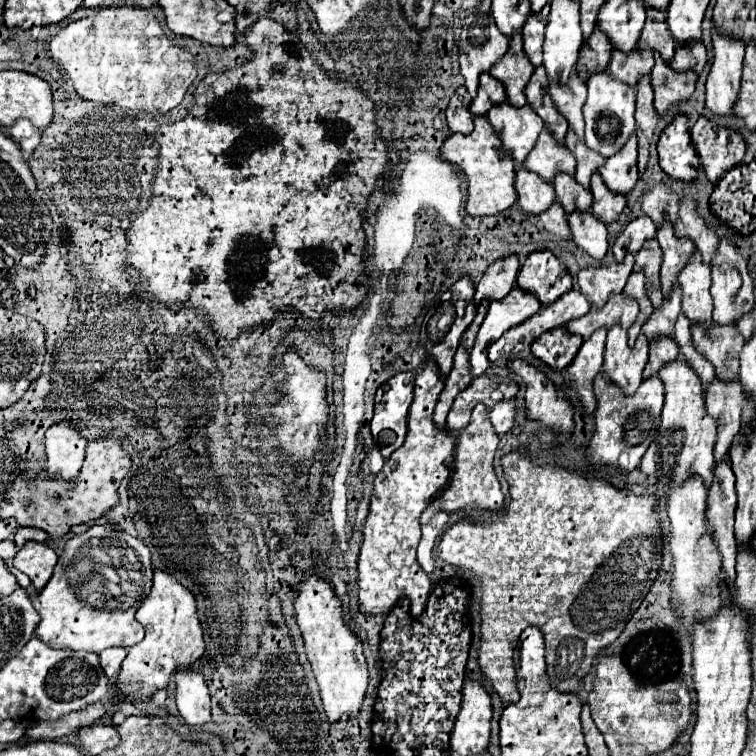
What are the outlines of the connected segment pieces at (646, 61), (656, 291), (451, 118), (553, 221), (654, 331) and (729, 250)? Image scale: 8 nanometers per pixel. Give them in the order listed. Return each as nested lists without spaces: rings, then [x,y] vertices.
[[[614,47],[610,59],[610,71],[614,73],[614,77],[620,81],[628,81],[628,85],[632,87],[644,73],[652,71],[652,65],[654,65],[654,57],[650,49],[644,51],[634,49],[630,53],[622,53],[620,49]]]
[[[648,239],[646,245],[635,255],[633,272],[646,273],[646,291],[652,305],[660,305],[662,291],[660,291],[660,265],[662,265],[662,249],[656,239]]]
[[[458,87],[458,91],[454,93],[454,97],[450,99],[450,105],[446,109],[446,121],[448,121],[448,127],[452,133],[472,133],[472,121],[474,121],[474,115],[470,113],[470,101],[472,97],[468,95],[466,87]]]
[[[554,201],[548,211],[538,215],[538,227],[544,229],[544,231],[550,231],[550,233],[556,233],[564,239],[572,239],[572,231],[568,227],[566,213],[564,213],[564,209],[558,201]]]
[[[676,283],[672,287],[672,293],[668,297],[664,297],[664,303],[654,309],[654,313],[648,317],[648,321],[644,323],[644,333],[648,339],[652,339],[654,335],[660,335],[660,333],[668,333],[672,335],[672,329],[674,329],[674,323],[676,323],[676,317],[678,313],[682,311],[680,307],[680,299],[682,299],[682,289],[680,285]]]
[[[720,239],[716,255],[712,257],[712,299],[714,299],[714,323],[726,325],[726,323],[736,323],[744,311],[750,311],[750,305],[754,303],[752,297],[752,279],[748,277],[748,261],[736,251],[732,241]]]

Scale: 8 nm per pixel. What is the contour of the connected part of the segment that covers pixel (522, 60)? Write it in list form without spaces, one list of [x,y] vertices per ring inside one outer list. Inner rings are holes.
[[[512,33],[508,53],[500,61],[496,61],[496,65],[492,65],[490,75],[504,83],[508,101],[514,107],[524,107],[526,105],[524,89],[526,89],[526,83],[530,81],[532,73],[534,73],[534,65],[524,55],[522,35],[520,33]]]

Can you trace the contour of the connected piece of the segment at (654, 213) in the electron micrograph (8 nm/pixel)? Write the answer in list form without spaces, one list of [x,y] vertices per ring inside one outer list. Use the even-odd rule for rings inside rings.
[[[654,185],[648,193],[642,197],[642,211],[656,223],[662,223],[662,215],[668,213],[674,221],[678,209],[678,195],[672,193],[666,185]]]

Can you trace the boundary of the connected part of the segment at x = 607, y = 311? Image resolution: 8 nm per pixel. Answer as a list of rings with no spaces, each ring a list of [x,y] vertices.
[[[612,295],[608,303],[600,309],[592,307],[586,315],[572,319],[566,323],[566,329],[570,333],[578,333],[584,339],[588,339],[596,329],[600,327],[612,327],[614,323],[620,323],[624,329],[628,329],[638,315],[638,303],[628,295]]]

